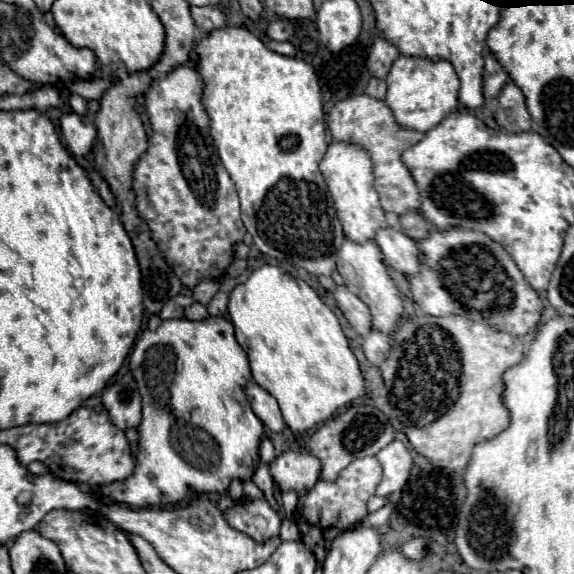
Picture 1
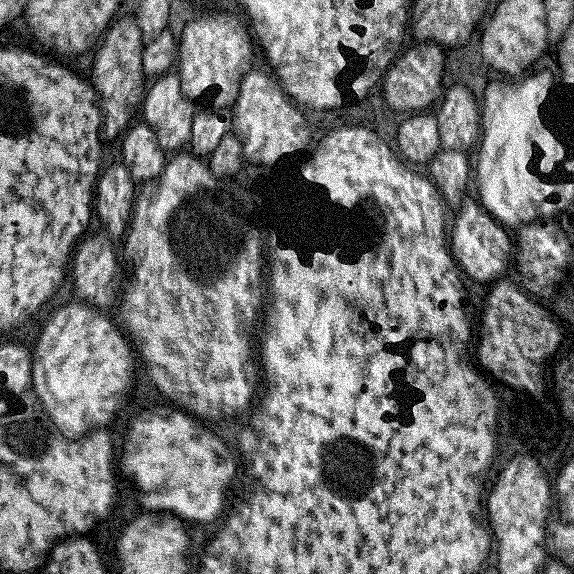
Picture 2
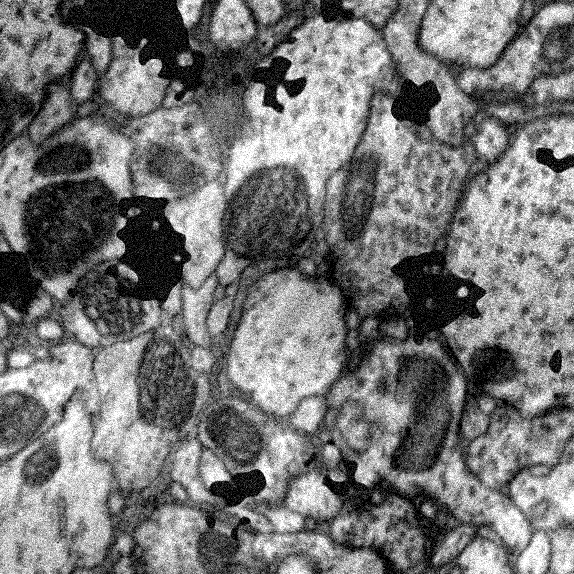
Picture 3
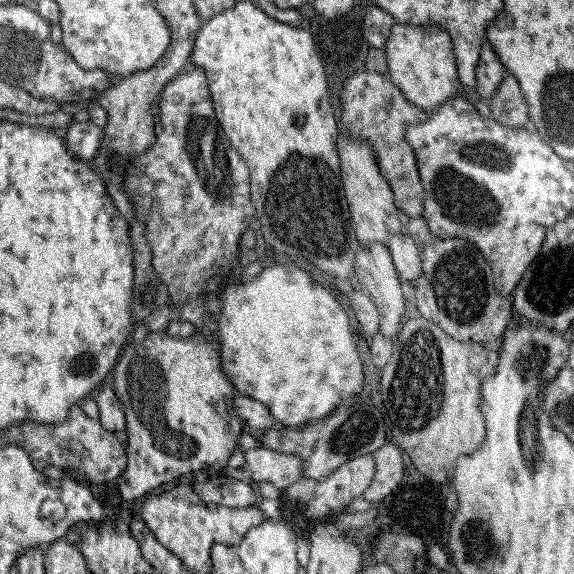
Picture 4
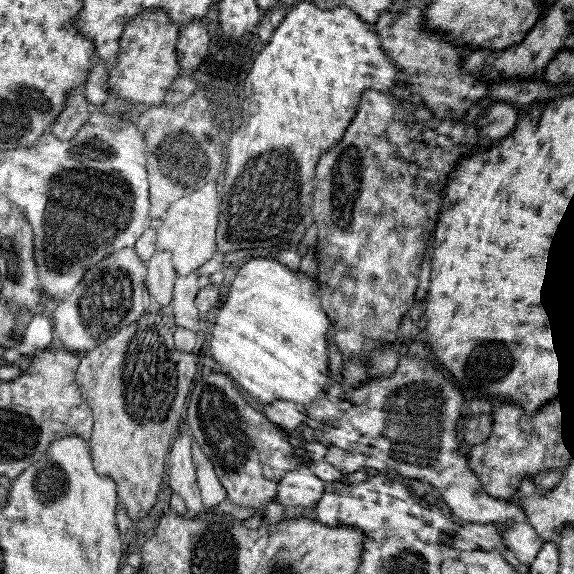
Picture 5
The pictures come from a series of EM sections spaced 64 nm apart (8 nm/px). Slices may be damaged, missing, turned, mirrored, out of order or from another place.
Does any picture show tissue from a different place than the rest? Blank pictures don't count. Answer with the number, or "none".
2

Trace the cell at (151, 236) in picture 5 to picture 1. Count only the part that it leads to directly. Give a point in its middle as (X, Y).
(414, 225)

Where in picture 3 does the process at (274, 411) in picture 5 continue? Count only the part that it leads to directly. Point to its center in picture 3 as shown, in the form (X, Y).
(307, 417)

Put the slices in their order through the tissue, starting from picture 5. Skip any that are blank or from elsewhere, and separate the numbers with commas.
5, 3, 4, 1

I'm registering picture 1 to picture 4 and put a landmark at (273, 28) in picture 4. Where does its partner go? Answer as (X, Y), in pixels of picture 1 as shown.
(270, 57)

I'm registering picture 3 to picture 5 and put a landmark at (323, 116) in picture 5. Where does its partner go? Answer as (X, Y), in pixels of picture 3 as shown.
(334, 130)

